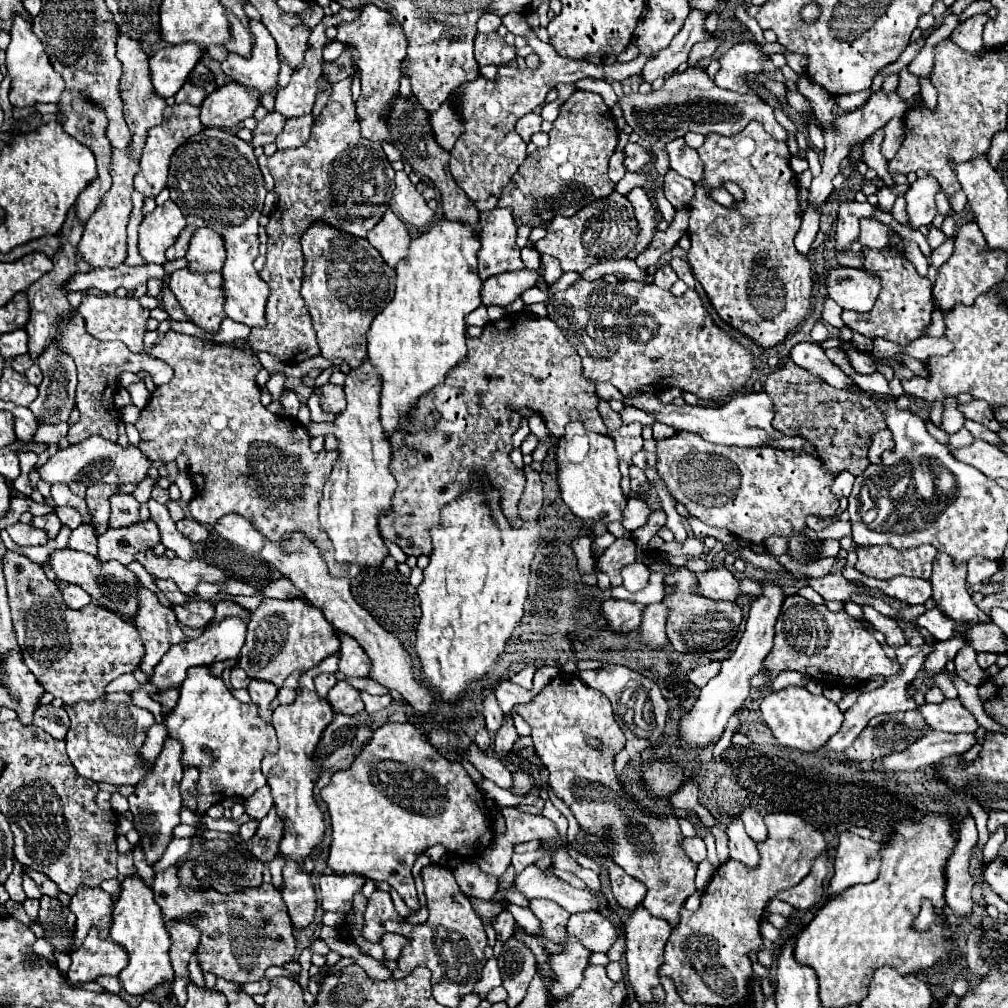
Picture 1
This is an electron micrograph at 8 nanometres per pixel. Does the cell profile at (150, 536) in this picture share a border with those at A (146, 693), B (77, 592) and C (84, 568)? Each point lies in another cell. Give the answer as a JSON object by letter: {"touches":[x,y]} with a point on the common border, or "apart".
{"A":"apart","B":"apart","C":{"touches":[110,560]}}

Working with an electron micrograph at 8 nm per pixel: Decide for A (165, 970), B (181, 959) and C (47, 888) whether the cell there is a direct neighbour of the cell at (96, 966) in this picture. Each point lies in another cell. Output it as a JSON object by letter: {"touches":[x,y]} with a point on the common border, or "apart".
{"A":{"touches":[125,952]},"B":"apart","C":"apart"}

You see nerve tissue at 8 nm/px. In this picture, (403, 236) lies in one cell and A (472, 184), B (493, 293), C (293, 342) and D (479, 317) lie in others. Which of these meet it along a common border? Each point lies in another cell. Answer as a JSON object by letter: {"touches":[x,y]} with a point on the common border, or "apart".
{"A":"apart","B":"apart","C":{"touches":[378,222]},"D":"apart"}

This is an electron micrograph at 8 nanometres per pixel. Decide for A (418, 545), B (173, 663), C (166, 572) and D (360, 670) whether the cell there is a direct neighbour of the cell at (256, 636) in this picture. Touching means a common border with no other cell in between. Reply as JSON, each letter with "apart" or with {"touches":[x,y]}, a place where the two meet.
{"A":"apart","B":{"touches":[244,640]},"C":"apart","D":{"touches":[338,639]}}

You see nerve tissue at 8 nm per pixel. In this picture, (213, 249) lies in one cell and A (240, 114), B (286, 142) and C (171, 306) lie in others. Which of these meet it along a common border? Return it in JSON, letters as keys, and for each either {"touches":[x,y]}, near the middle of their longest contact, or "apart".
{"A":"apart","B":"apart","C":"apart"}

